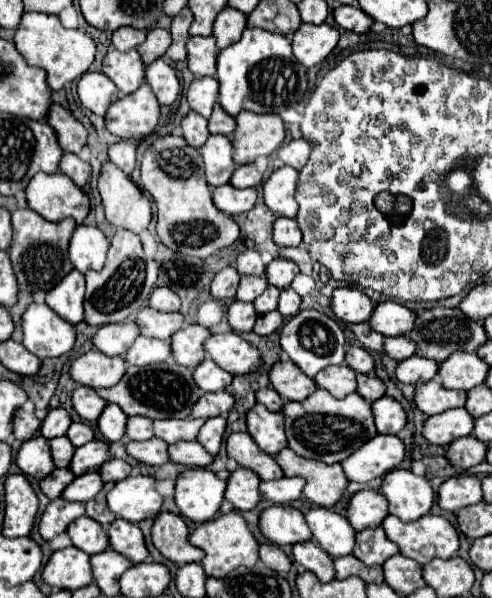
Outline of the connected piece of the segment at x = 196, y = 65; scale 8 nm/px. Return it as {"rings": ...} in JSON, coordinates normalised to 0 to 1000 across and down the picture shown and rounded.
{"rings":[[[388,60],[380,70],[380,107],[392,127],[437,127],[441,90],[437,60]]]}

